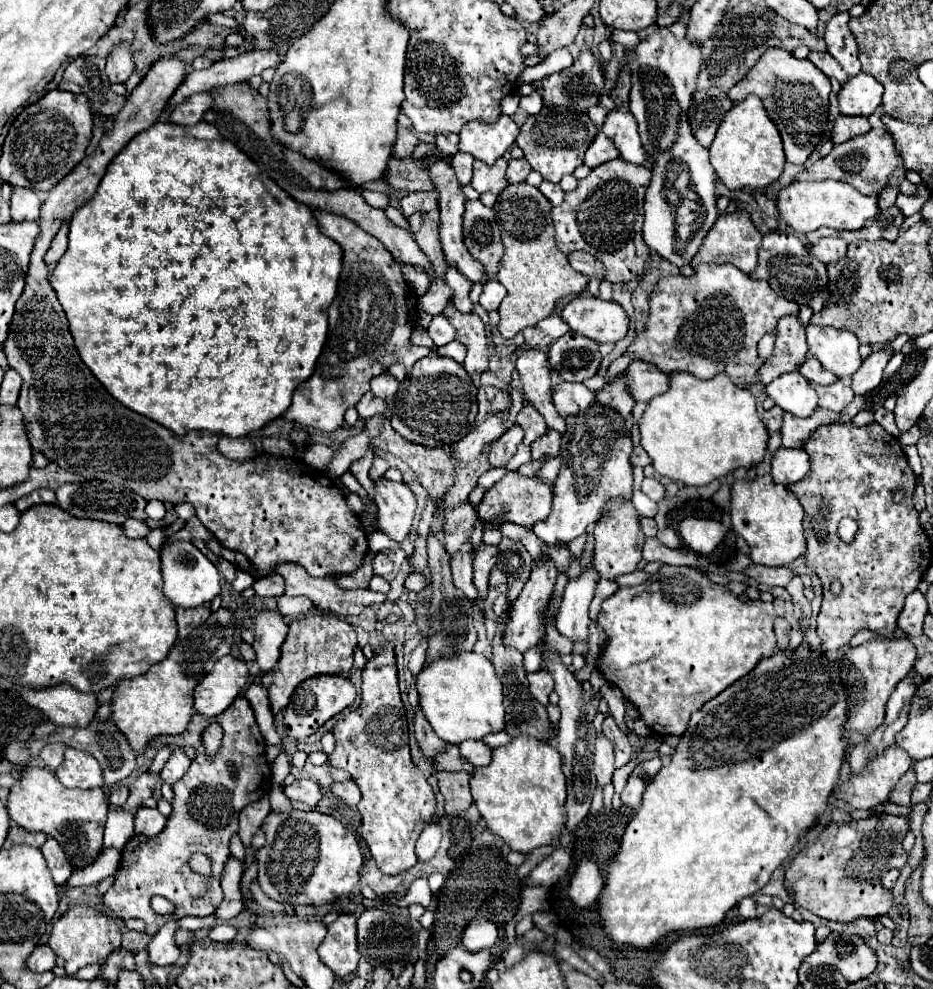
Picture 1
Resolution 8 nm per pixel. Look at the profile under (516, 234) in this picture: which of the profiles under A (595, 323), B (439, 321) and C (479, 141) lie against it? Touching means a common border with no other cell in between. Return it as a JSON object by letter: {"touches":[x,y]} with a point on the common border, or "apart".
{"A":{"touches":[573,296]},"B":"apart","C":"apart"}

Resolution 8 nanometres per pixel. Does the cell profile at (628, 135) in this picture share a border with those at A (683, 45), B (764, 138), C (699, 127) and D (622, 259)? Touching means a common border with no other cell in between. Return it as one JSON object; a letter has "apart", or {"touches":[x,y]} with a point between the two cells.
{"A":{"touches":[640,137]},"B":"apart","C":"apart","D":{"touches":[634,163]}}

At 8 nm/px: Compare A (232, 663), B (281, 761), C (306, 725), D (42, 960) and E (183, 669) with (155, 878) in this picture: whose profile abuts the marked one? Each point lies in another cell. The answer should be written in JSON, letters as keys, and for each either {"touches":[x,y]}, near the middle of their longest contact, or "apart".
{"A":{"touches":[221,711]},"B":{"touches":[271,773]},"C":"apart","D":"apart","E":{"touches":[174,734]}}

